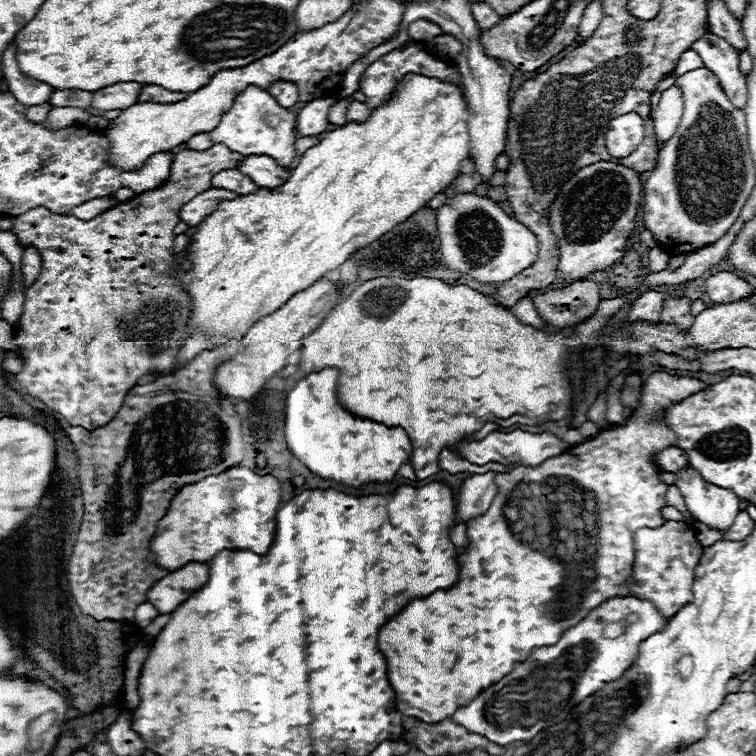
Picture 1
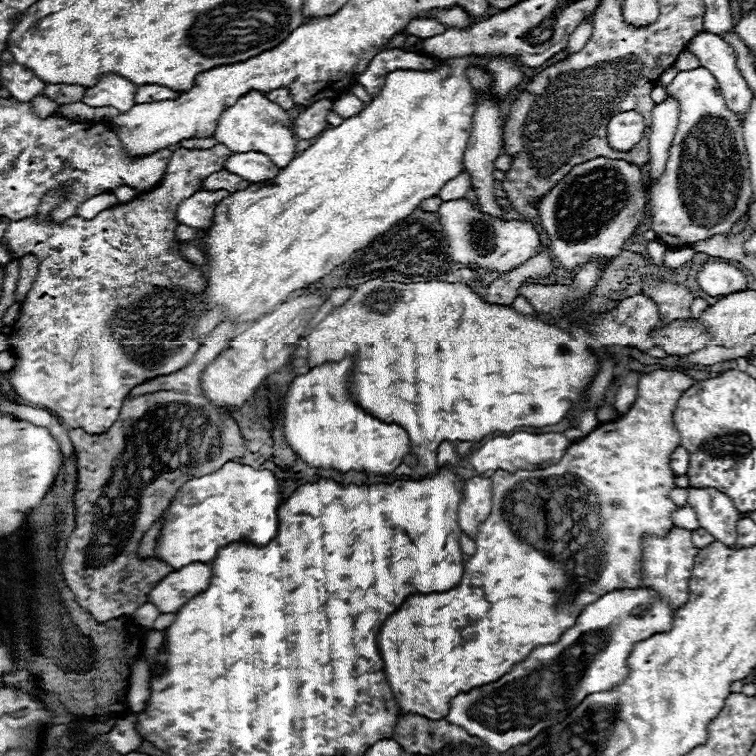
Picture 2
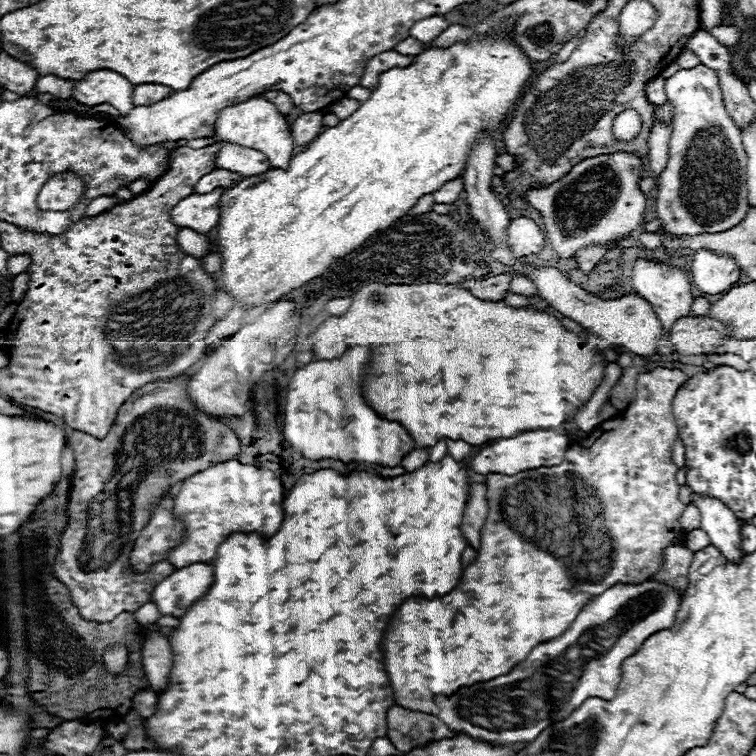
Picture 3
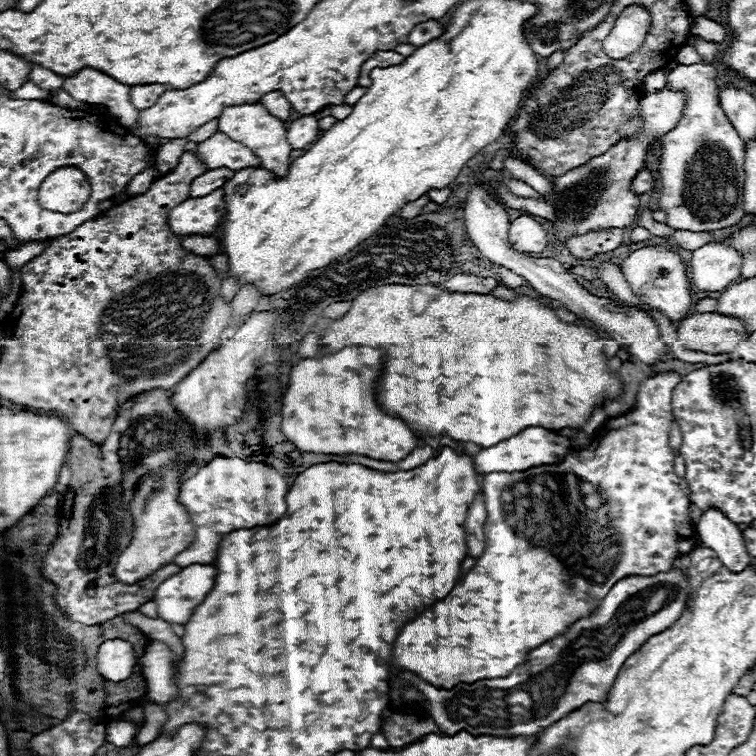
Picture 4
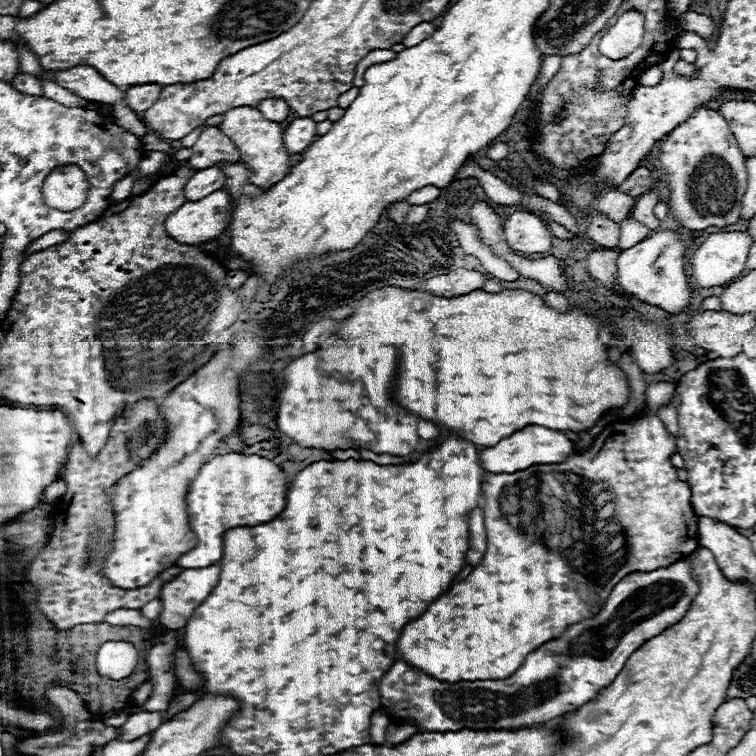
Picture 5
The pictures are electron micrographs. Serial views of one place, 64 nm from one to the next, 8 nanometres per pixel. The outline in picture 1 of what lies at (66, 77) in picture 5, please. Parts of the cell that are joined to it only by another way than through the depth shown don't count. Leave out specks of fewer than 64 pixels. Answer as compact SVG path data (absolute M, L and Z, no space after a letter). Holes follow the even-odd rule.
M122 82L94 92L94 108L98 110L126 110L136 104L144 84Z

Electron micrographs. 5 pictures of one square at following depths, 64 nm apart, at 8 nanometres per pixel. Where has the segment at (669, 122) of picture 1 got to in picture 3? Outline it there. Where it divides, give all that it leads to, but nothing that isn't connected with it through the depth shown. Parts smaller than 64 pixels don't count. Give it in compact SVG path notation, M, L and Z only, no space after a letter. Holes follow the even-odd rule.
M654 122L652 132L650 132L650 140L648 140L648 166L652 172L652 178L658 180L658 176L662 174L662 170L666 168L668 162L668 144L670 144L670 136L672 136L672 122L664 124L664 122Z

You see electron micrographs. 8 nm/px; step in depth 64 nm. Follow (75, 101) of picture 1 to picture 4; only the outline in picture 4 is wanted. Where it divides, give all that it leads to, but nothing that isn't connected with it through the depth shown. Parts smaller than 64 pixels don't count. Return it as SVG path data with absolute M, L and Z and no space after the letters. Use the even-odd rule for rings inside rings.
M32 64L30 80L32 80L36 86L40 86L40 88L44 88L44 90L48 90L48 92L50 92L50 90L60 90L60 88L62 88L62 82L64 82L62 76L54 74L54 72L50 72L50 70L42 70L40 66L34 66L34 64Z

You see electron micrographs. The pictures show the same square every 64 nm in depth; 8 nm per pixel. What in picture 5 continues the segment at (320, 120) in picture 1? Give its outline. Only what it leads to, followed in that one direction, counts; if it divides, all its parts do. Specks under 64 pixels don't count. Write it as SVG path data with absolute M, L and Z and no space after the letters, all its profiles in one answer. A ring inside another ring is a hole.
M298 118L284 130L284 142L290 154L302 152L316 140L316 122L312 118Z

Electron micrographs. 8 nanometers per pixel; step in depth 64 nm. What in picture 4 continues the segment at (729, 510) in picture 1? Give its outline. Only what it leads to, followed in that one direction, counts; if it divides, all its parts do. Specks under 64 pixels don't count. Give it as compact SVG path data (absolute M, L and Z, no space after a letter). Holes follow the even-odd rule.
M710 508L702 512L696 530L704 546L712 548L728 570L738 572L754 562L754 558L746 552L742 530L722 510Z

